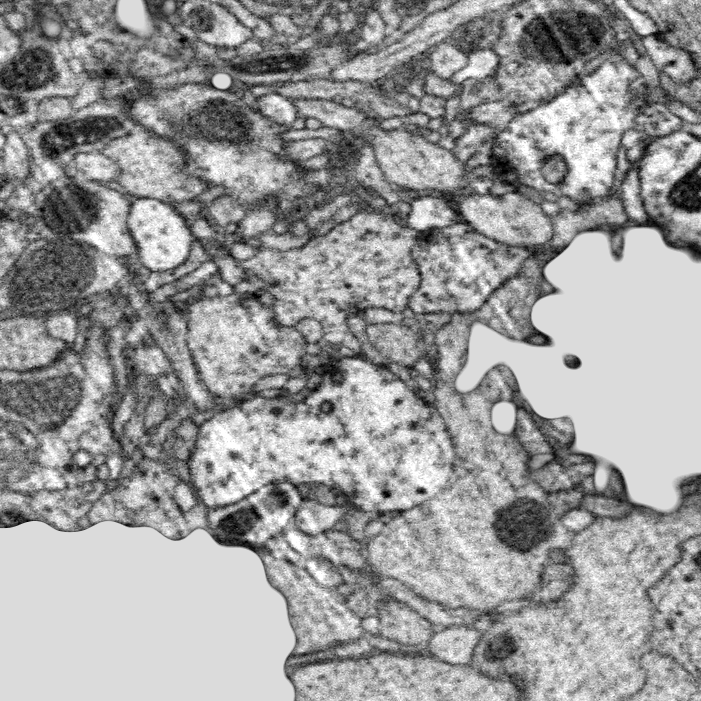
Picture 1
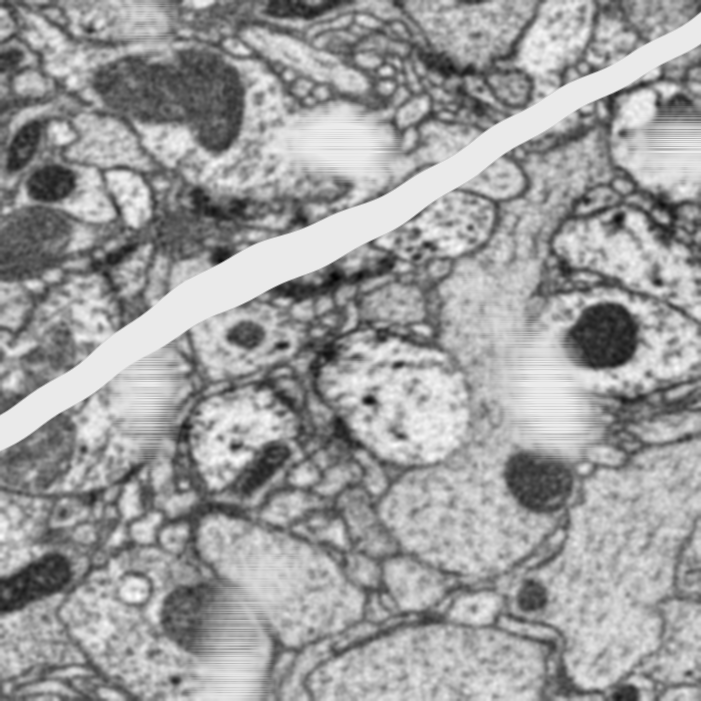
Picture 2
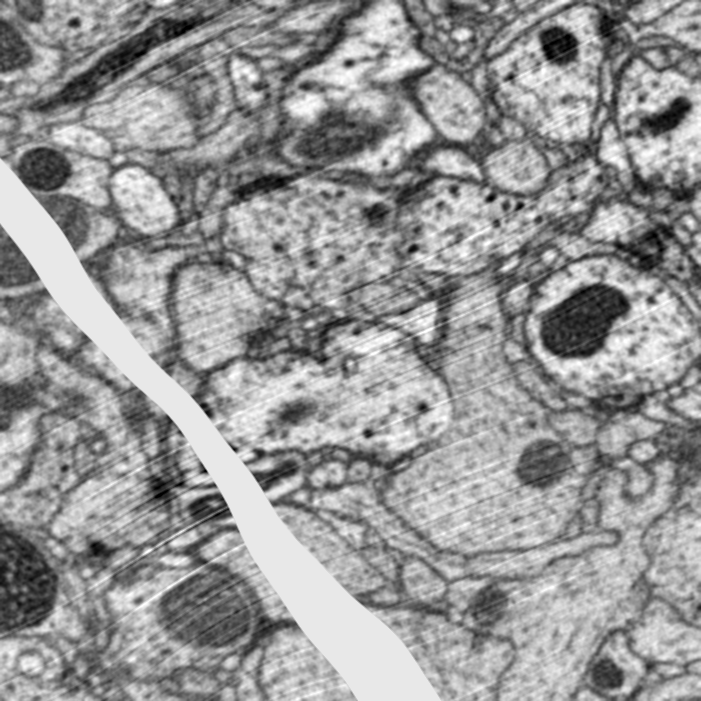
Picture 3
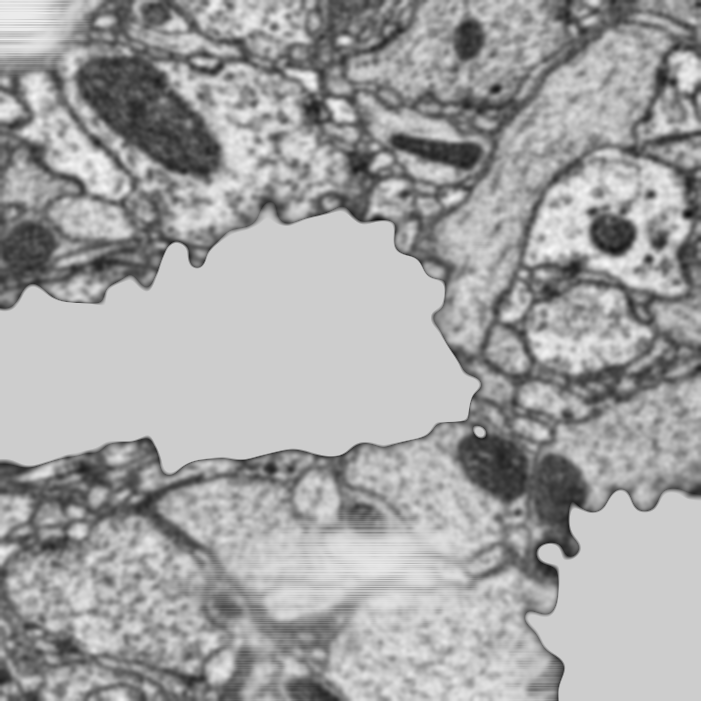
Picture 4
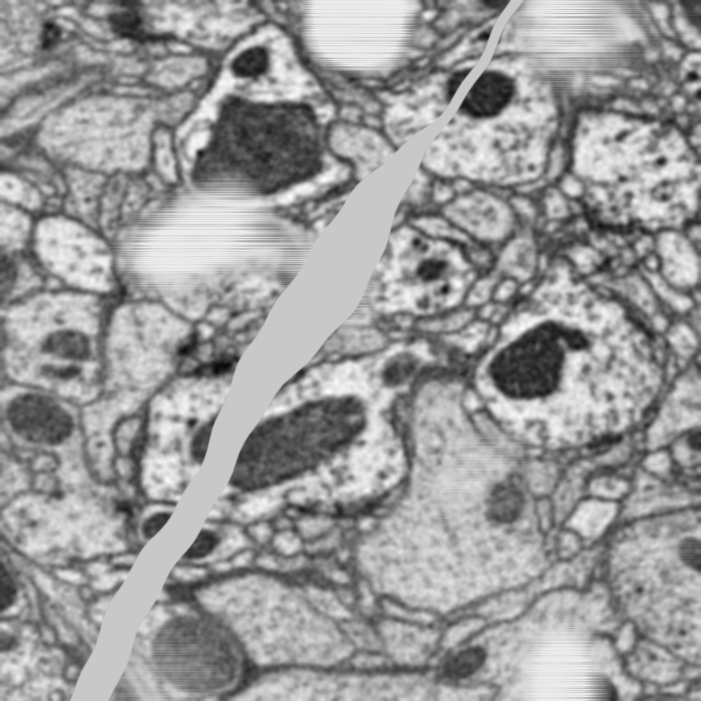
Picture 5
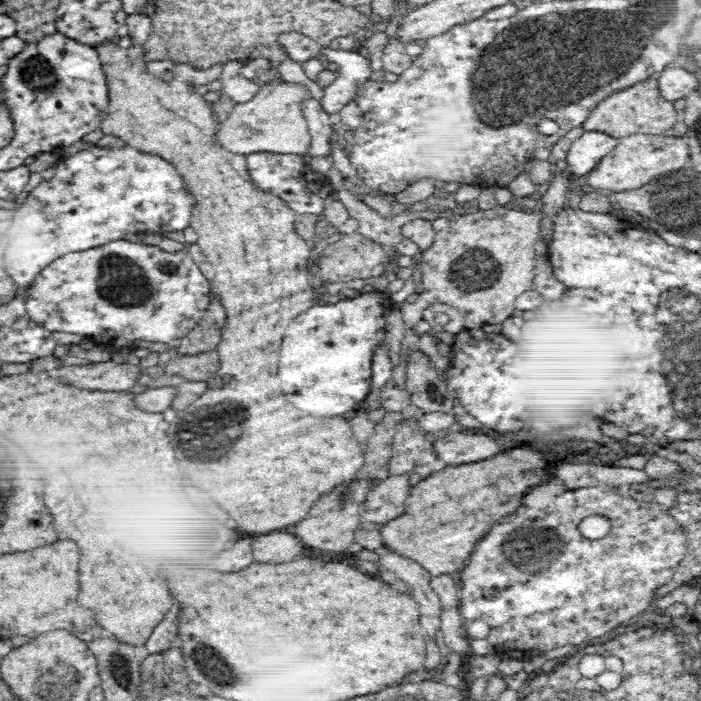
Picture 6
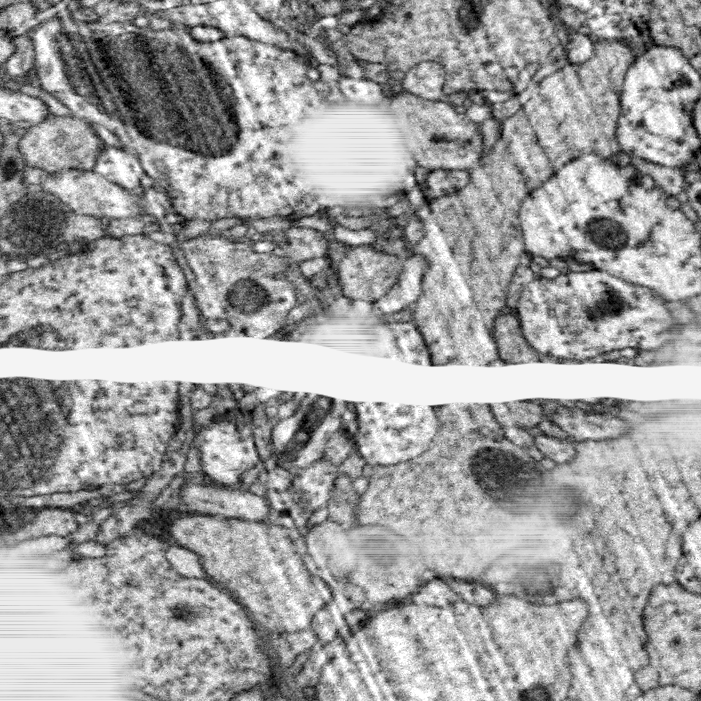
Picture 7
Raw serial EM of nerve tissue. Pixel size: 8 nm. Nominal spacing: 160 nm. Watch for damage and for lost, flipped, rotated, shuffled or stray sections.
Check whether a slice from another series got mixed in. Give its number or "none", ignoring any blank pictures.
none

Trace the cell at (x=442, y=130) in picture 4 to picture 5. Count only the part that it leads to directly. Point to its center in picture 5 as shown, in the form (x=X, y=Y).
(x=491, y=219)

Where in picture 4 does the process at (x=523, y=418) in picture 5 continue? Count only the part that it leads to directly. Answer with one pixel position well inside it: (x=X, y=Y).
(x=584, y=332)

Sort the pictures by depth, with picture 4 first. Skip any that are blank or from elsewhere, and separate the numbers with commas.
4, 7, 6, 2, 1, 3, 5

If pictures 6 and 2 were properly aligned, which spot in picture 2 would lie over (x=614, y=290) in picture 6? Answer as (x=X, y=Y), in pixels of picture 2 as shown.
(x=101, y=321)

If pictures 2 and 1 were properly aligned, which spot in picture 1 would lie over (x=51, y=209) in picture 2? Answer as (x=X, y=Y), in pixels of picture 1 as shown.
(x=72, y=238)

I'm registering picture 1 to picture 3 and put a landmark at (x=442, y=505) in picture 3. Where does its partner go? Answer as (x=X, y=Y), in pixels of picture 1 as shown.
(x=434, y=562)

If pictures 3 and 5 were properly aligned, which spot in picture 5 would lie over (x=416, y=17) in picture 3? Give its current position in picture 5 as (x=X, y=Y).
(x=300, y=65)

